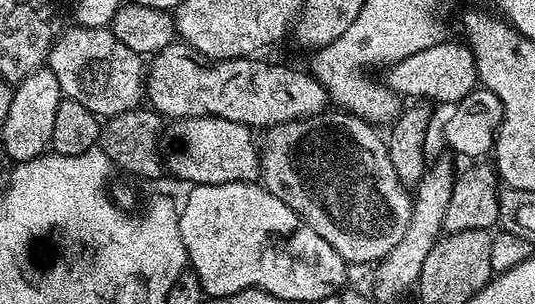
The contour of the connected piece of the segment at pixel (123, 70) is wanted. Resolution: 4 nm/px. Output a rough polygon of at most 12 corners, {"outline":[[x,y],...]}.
{"outline":[[109,28],[61,34],[48,68],[99,119],[144,101],[146,69]]}

